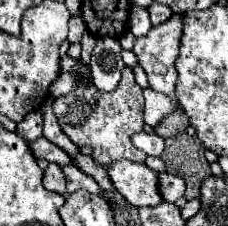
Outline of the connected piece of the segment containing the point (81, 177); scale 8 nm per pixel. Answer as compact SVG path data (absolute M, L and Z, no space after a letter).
M72 165L62 167L62 171L64 171L64 175L66 175L66 193L74 193L74 191L78 191L78 189L86 189L86 191L90 191L90 193L94 193L94 195L102 195L104 199L108 199L108 195L106 195L106 193L102 191L102 187L94 181L94 177L78 171L78 169L72 167Z

